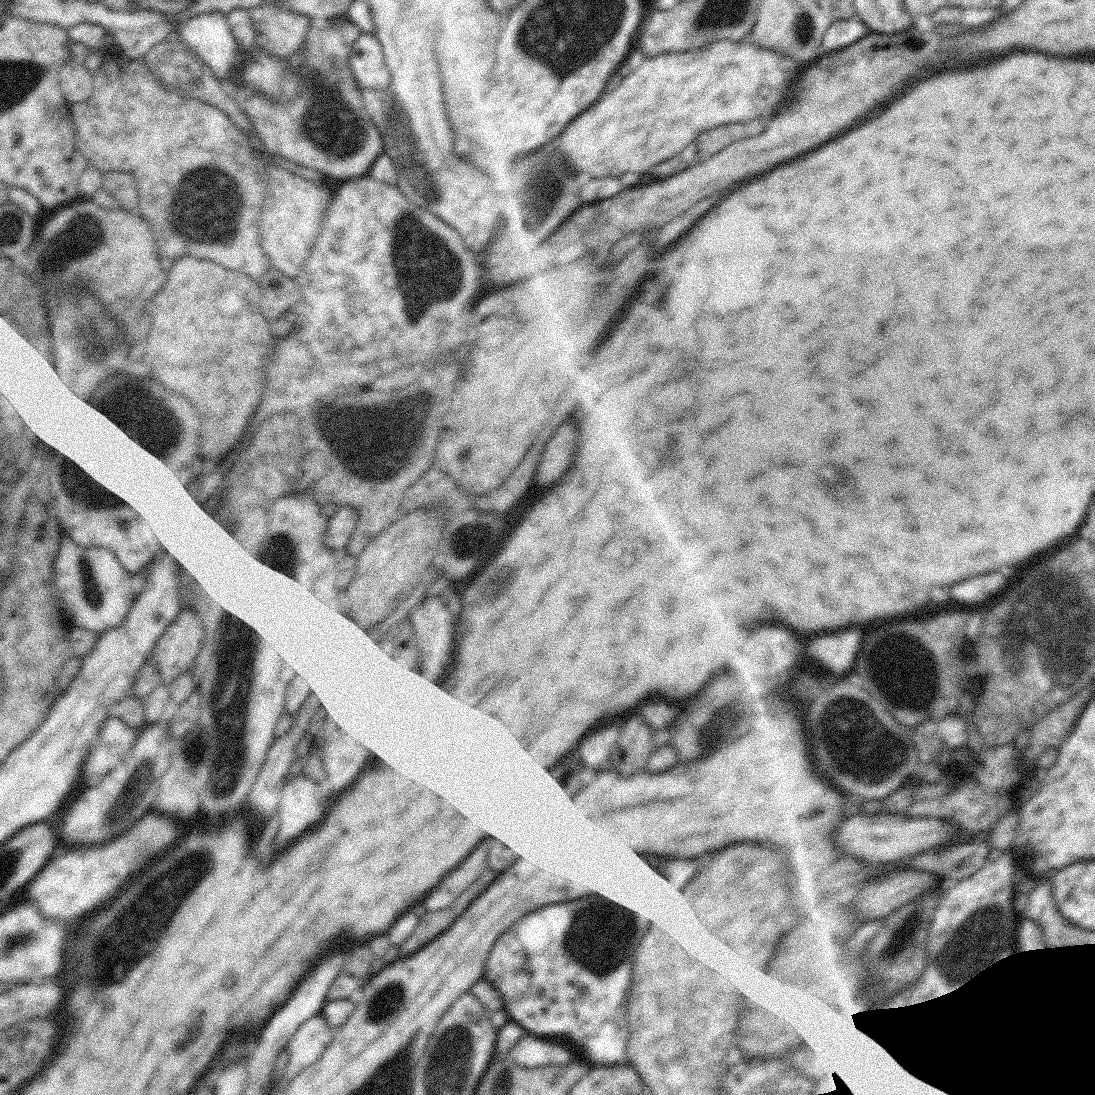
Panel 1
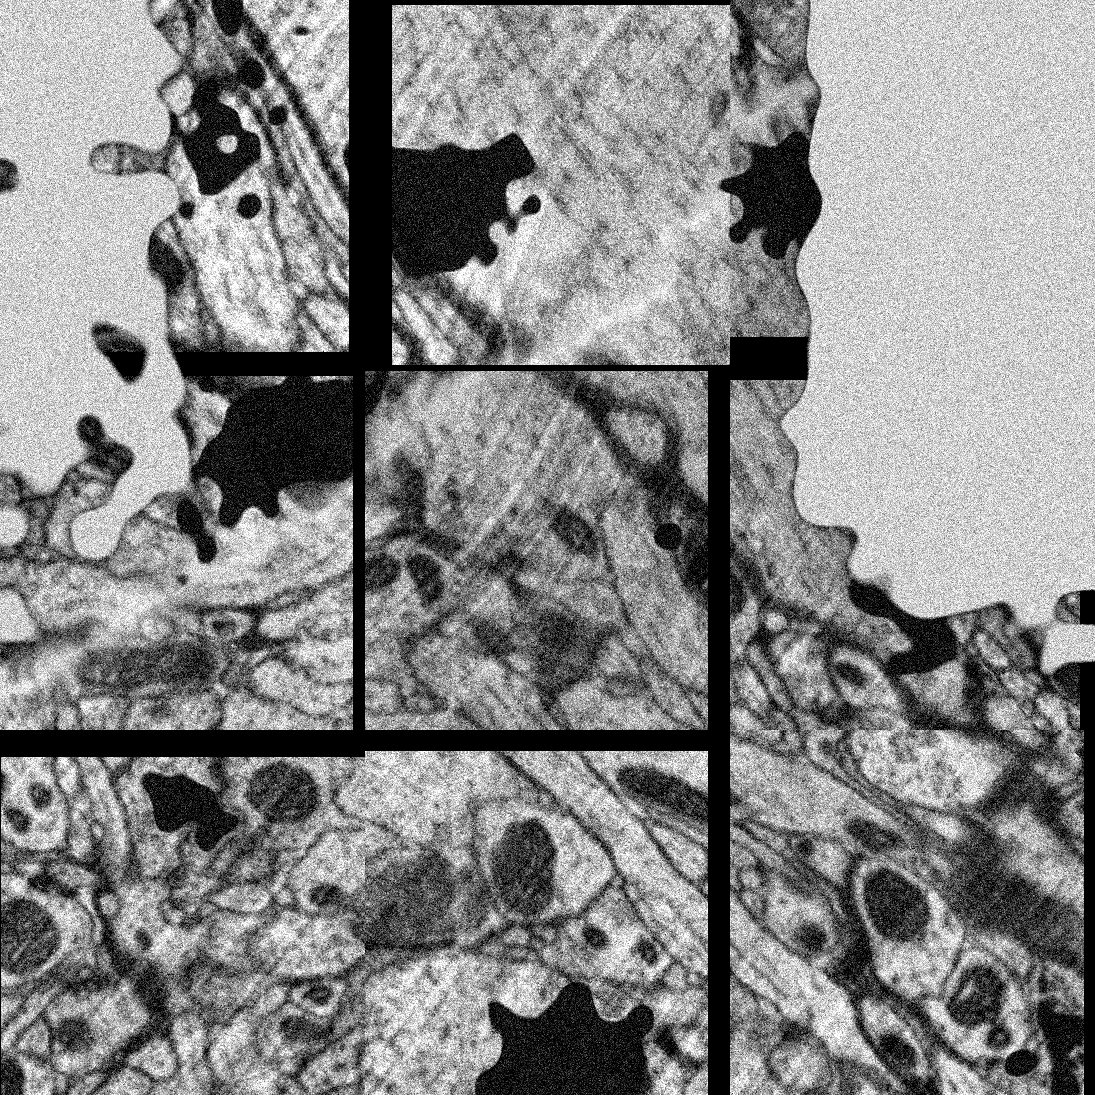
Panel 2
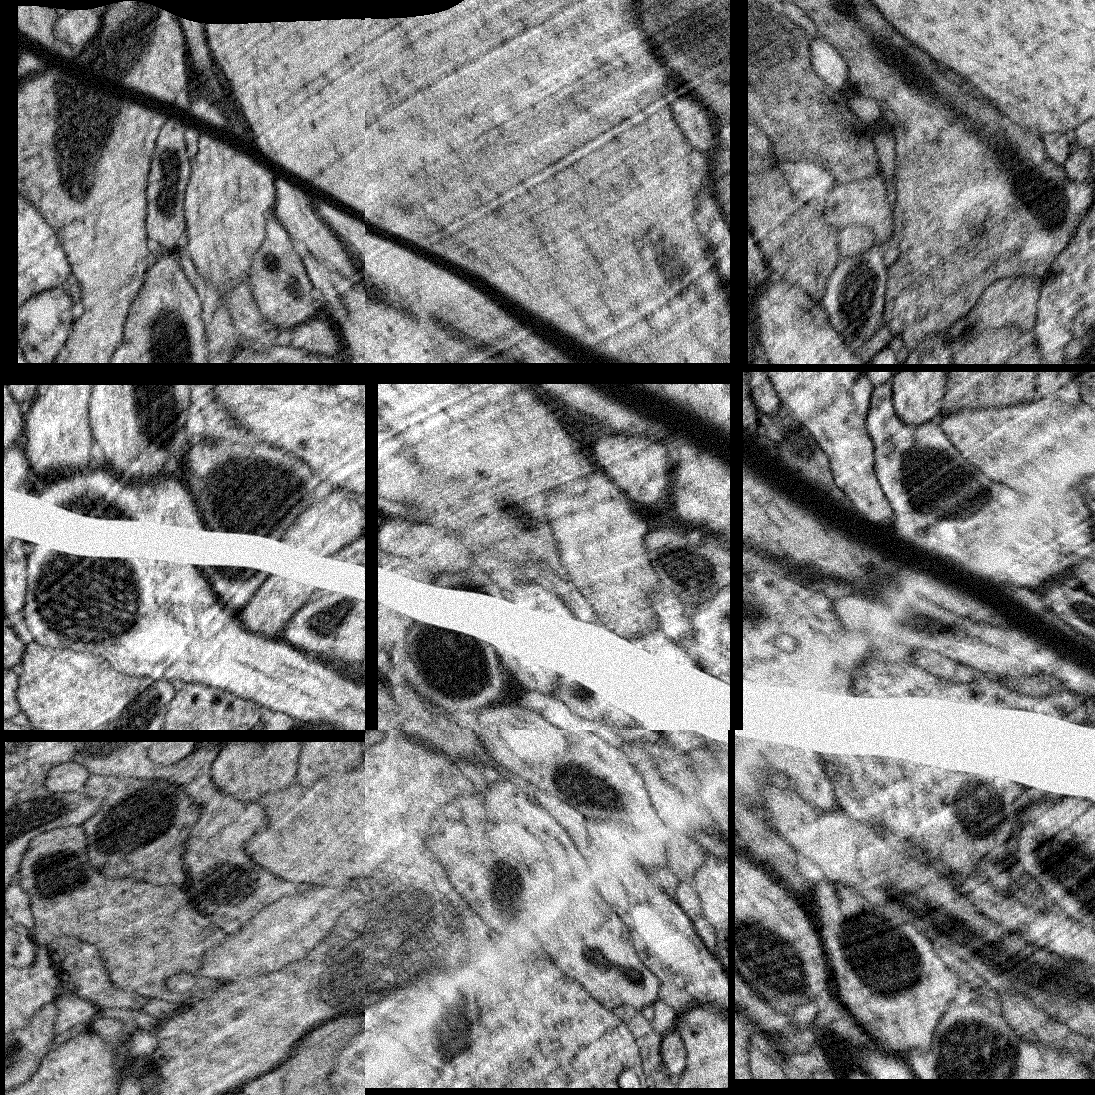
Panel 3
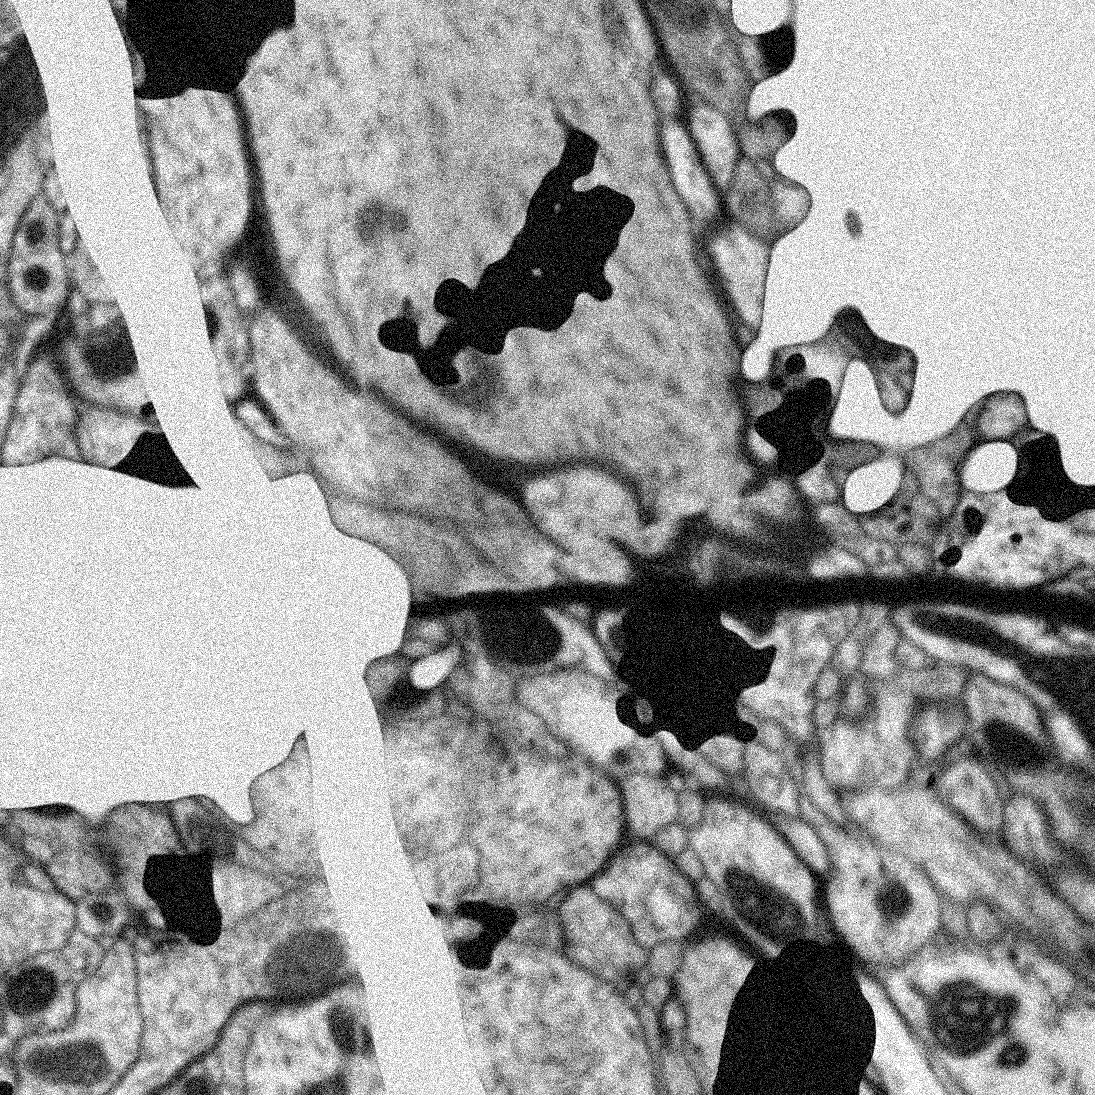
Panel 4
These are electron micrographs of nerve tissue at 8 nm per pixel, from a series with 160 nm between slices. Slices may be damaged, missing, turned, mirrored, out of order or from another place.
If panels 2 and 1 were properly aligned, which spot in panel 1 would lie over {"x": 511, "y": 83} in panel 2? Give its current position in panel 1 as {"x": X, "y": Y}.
{"x": 869, "y": 278}

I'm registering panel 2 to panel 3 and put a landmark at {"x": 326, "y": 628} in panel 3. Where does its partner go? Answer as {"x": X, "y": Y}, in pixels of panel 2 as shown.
{"x": 389, "y": 567}

